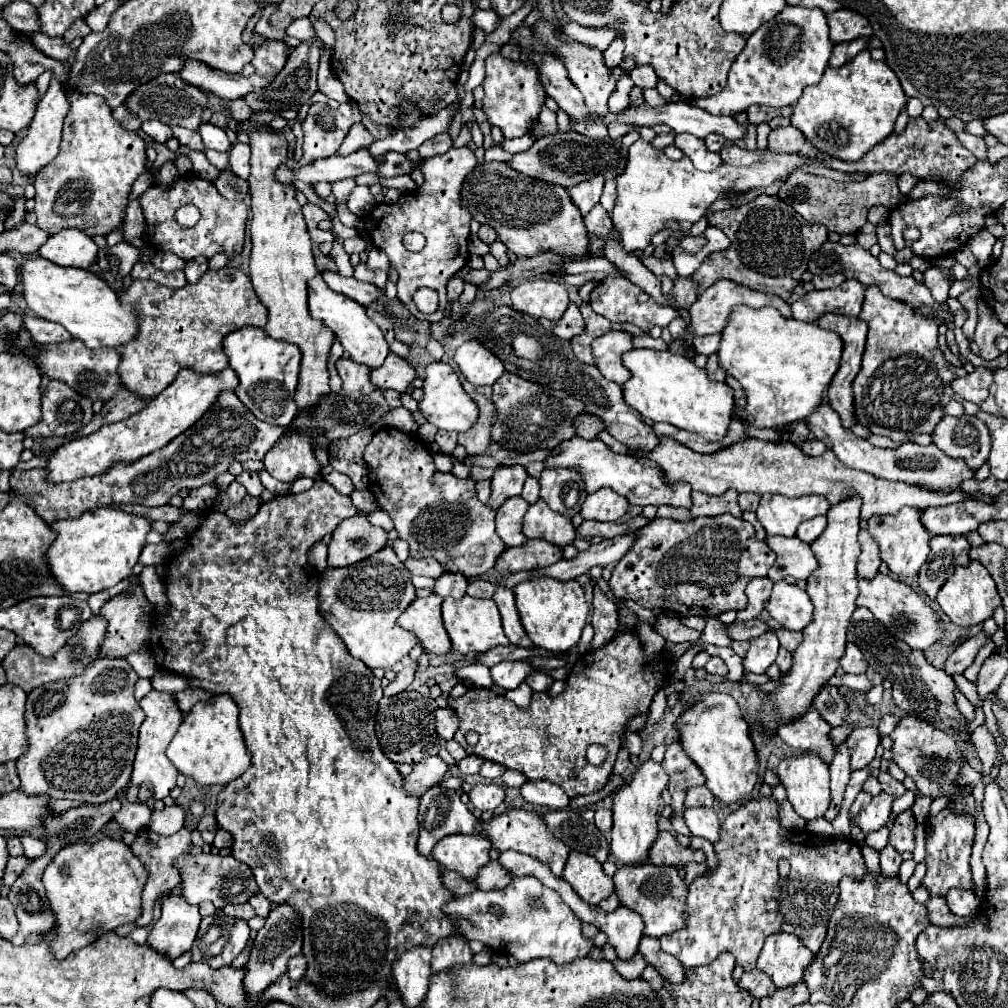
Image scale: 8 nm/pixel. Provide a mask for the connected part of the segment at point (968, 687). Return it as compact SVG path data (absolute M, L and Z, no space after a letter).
M962 673L960 675L952 675L952 679L954 679L954 683L958 685L958 689L972 701L972 705L976 705L976 707L982 707L984 705L984 701L978 697L978 693L976 693L976 685L972 685Z

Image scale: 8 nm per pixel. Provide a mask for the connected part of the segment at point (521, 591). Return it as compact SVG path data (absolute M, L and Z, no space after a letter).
M532 577L514 587L516 607L520 621L536 647L548 651L568 651L580 641L582 629L588 617L588 605L584 599L584 589L576 579L560 581L554 577Z

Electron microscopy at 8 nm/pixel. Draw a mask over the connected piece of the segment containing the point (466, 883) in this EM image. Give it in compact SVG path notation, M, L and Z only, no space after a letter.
M444 871L442 879L444 879L446 887L450 887L452 893L458 895L458 897L462 897L462 895L470 895L470 893L478 891L478 885L476 885L472 879L464 879L464 877L458 875L456 871Z

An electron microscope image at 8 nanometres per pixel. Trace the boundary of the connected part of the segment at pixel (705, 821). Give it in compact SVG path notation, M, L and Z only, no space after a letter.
M694 807L684 811L684 821L692 835L708 839L710 843L716 843L720 839L720 819L716 817L714 809L706 807Z

